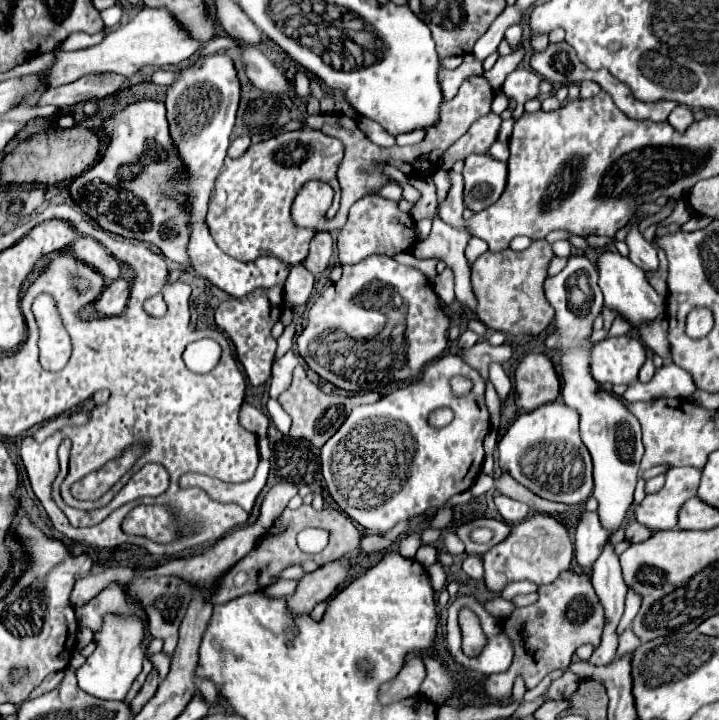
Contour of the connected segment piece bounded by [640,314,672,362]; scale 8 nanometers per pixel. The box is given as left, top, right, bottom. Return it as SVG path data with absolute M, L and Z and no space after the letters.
M664 314L660 316L660 320L654 320L652 324L642 326L640 338L654 354L658 354L666 362L670 362L672 348L670 348L670 342L668 342L668 320L666 320Z

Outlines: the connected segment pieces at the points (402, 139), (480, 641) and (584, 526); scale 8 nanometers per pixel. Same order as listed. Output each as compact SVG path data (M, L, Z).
M422 129L412 130L412 132L408 132L408 134L398 136L398 144L400 144L400 146L404 146L404 144L416 144L416 142L420 142L425 135L426 133Z
M464 608L459 613L459 623L462 629L464 653L468 656L476 656L486 644L478 617L471 610Z
M584 512L578 526L576 526L576 542L574 542L574 556L578 564L590 572L594 562L602 552L602 544L606 542L608 532L602 528L600 518L596 512Z

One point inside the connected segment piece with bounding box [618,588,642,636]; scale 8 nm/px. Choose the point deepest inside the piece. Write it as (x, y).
(633, 600)

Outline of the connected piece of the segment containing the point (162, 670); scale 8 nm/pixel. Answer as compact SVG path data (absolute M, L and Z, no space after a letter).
M160 652L158 654L154 654L151 656L150 661L157 668L159 675L167 676L170 671L171 659L166 658L169 657L164 652Z

